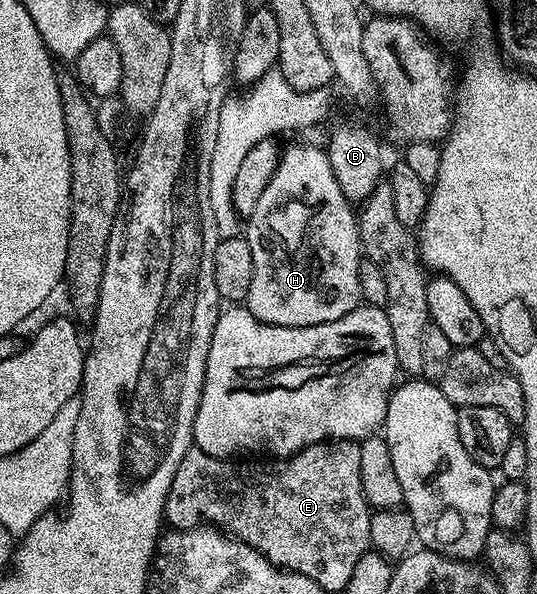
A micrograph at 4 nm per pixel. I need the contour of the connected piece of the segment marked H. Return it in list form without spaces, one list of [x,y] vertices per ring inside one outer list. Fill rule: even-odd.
[[[294,144],[290,149],[281,153],[278,169],[272,174],[268,186],[264,186],[264,194],[260,194],[260,202],[256,202],[256,210],[248,217],[250,224],[244,229],[247,242],[252,246],[252,286],[248,290],[244,304],[260,322],[275,324],[285,328],[303,328],[316,326],[324,322],[332,322],[336,318],[344,318],[353,308],[359,307],[362,295],[360,294],[360,274],[358,267],[364,259],[362,239],[358,233],[358,218],[350,201],[344,198],[340,190],[340,182],[336,182],[336,174],[332,174],[330,159],[326,157],[321,147],[313,148],[310,144]]]

